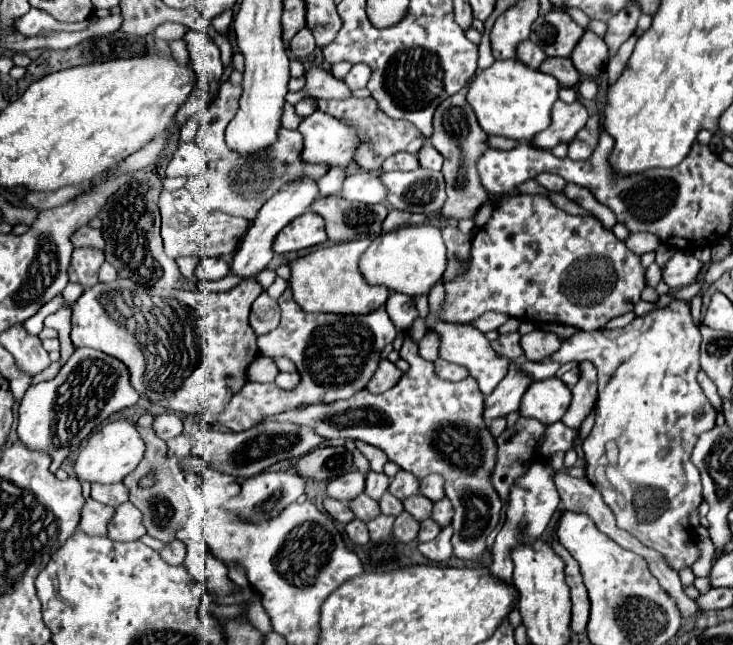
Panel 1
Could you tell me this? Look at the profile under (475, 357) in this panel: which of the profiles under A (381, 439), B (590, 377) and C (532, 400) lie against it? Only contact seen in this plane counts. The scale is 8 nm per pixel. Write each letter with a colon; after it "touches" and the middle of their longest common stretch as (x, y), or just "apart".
A: touches (477, 384)
B: apart
C: apart

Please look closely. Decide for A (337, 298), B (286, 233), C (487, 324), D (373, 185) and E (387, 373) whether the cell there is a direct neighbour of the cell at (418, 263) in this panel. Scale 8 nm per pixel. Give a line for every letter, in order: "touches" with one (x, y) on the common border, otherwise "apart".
A: touches (364, 277)
B: apart
C: apart
D: apart
E: apart

